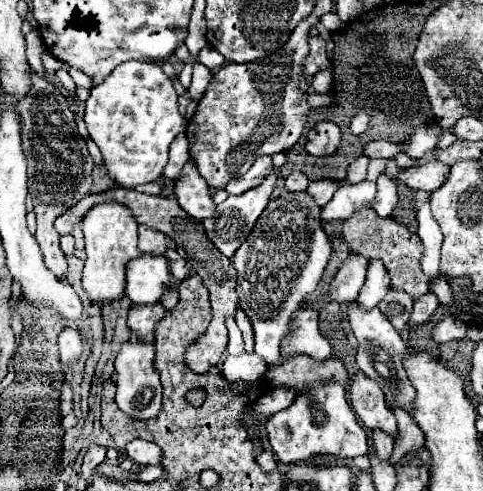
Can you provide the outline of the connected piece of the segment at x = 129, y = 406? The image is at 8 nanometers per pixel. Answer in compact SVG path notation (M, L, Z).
M134 339L126 341L116 357L116 403L118 407L128 413L134 419L150 419L160 411L162 403L162 385L160 385L160 375L154 369L154 359L156 359L156 347L154 341L148 339Z

